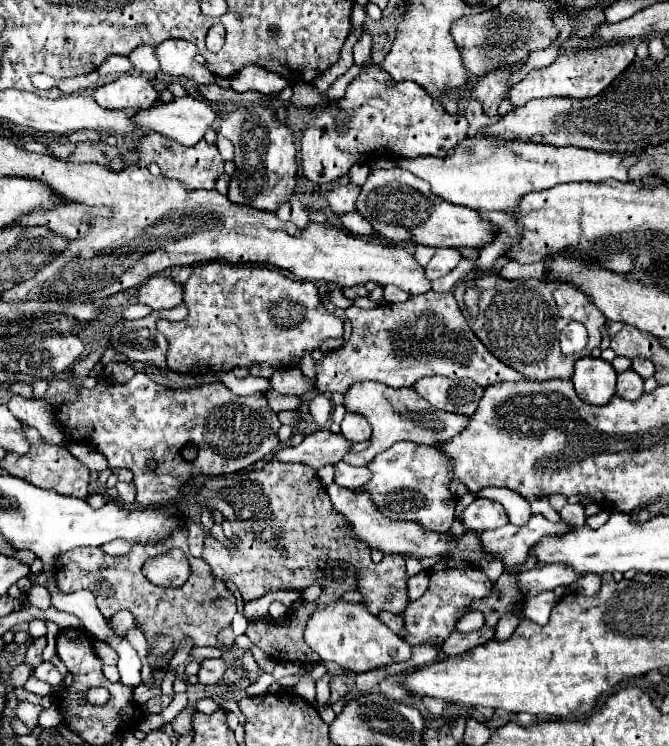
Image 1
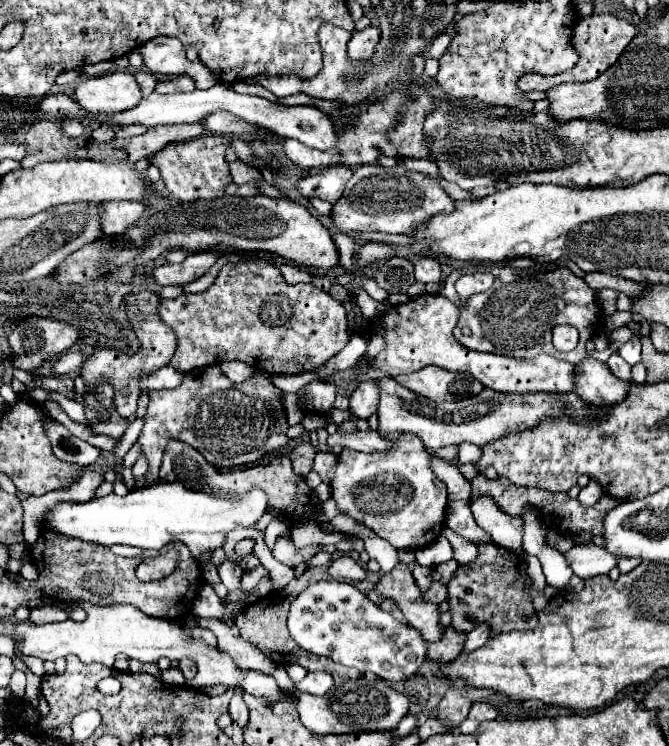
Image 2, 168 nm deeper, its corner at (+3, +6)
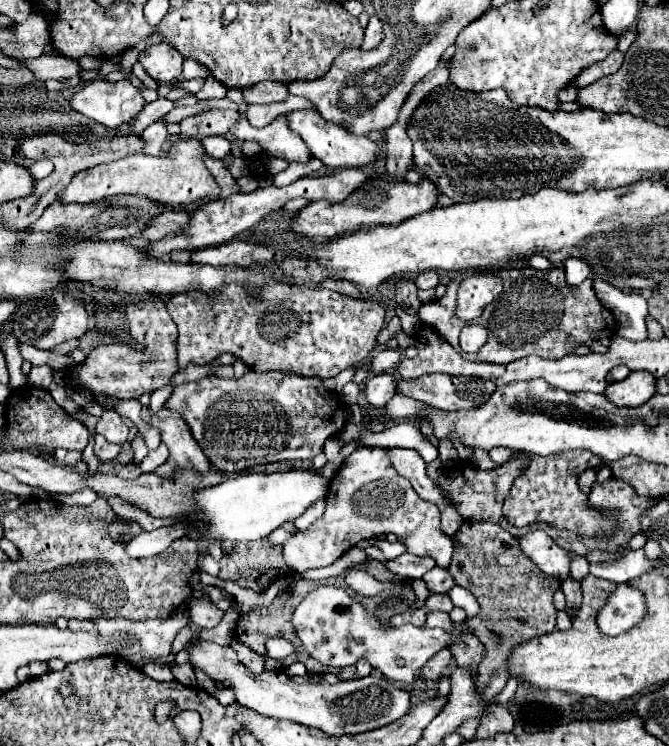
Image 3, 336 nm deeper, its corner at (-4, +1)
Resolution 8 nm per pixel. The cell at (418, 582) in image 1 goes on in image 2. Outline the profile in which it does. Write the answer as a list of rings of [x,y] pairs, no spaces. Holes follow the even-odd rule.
[[[414,567],[412,569],[412,573],[414,573],[414,579],[416,579],[416,585],[420,587],[420,591],[424,593],[424,591],[428,591],[430,589],[430,585],[432,585],[432,569],[430,567]]]

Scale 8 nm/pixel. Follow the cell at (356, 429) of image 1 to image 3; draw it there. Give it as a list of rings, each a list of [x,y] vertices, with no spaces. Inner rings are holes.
[[[377,374],[365,382],[365,396],[371,408],[383,408],[395,396],[395,380],[389,374]]]

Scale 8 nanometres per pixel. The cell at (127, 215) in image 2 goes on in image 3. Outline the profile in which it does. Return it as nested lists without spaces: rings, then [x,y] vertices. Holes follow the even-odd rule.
[[[163,210],[151,218],[147,228],[143,230],[143,238],[161,240],[167,234],[173,234],[173,230],[183,230],[183,226],[187,226],[187,216],[189,214],[183,214],[183,212]]]

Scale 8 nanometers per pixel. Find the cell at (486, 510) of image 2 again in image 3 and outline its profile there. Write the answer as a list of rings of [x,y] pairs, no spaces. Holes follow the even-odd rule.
[[[533,530],[521,538],[517,538],[519,548],[525,556],[529,556],[541,572],[553,578],[565,580],[569,574],[569,556],[567,552],[555,544],[551,536],[547,536],[543,530]]]

